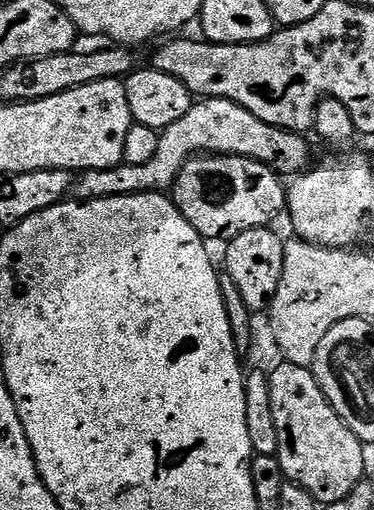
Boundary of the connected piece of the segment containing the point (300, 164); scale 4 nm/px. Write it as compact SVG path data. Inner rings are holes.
M205 97L193 103L182 119L162 130L158 139L158 152L147 163L121 163L109 169L81 172L75 178L71 196L77 201L97 201L107 197L129 197L135 193L168 191L178 179L185 163L197 155L249 157L272 166L281 175L299 175L313 164L308 139L305 134L291 133L288 129L262 123L258 115L250 115L246 107L228 101L225 97Z

